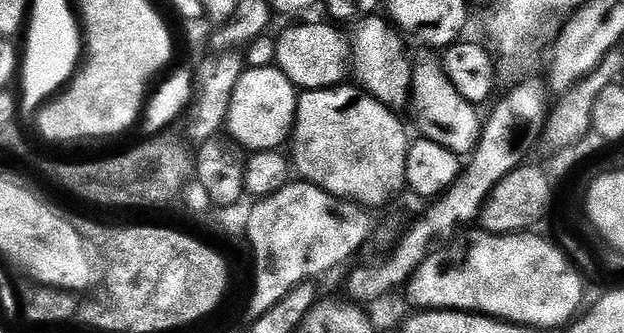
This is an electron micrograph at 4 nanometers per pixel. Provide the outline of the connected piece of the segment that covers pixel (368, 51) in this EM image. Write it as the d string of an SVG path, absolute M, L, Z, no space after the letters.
M381 16L360 19L359 25L356 27L356 29L358 28L357 35L354 33L351 38L355 78L357 74L358 80L356 79L356 81L360 83L363 90L363 85L365 85L364 93L368 97L376 98L388 110L401 112L401 109L407 104L409 106L411 102L415 66L409 63L409 54L405 51L403 40L405 38L385 18L384 20L381 19Z

